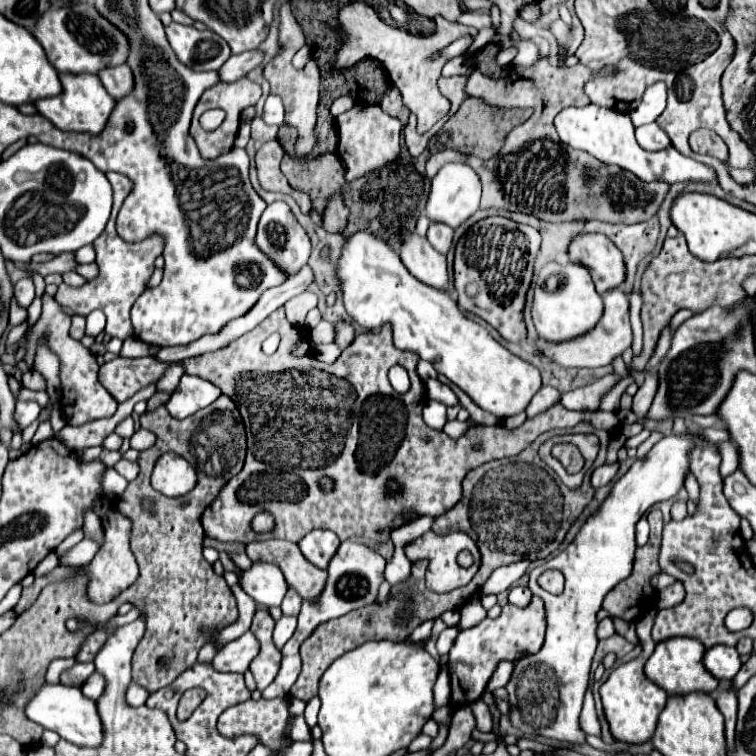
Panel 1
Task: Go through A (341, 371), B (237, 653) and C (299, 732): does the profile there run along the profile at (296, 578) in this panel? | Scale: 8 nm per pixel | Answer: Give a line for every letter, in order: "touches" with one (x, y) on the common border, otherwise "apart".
A: touches (270, 537)
B: apart
C: apart

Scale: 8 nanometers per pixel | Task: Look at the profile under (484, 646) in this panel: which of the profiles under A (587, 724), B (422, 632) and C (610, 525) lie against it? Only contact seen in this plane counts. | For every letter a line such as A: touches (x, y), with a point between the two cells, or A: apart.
A: apart
B: apart
C: touches (545, 628)

